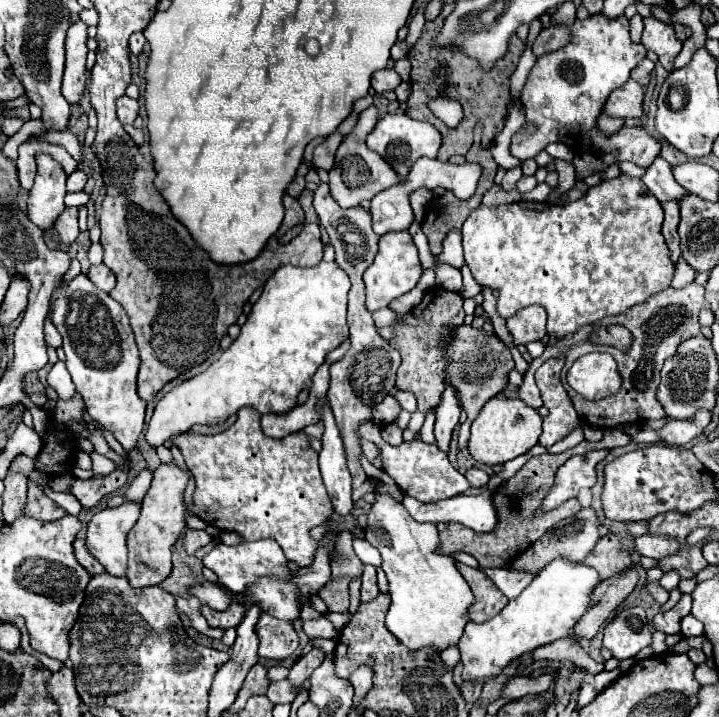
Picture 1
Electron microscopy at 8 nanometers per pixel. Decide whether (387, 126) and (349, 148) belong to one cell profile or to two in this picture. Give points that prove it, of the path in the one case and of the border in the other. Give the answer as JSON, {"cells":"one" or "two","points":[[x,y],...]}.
{"cells":"two","points":[[379,119],[373,131],[366,137],[366,143],[371,150],[380,154],[383,160],[386,160],[393,169]]}

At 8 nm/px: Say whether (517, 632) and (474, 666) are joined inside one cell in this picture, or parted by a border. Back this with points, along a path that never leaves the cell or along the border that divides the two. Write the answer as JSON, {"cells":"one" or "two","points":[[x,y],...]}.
{"cells":"one","points":[[519,636]]}

